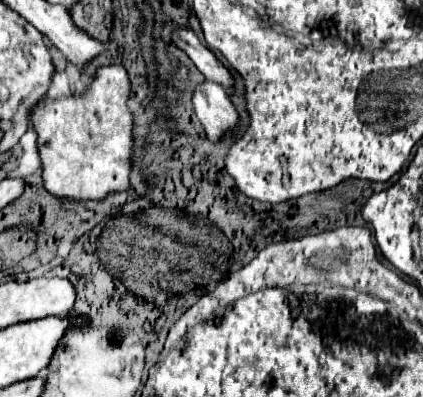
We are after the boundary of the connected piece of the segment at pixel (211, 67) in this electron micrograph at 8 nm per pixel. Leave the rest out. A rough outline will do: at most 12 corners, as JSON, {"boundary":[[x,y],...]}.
{"boundary":[[193,30],[171,32],[197,70],[225,90],[233,76],[215,54],[203,46]]}

